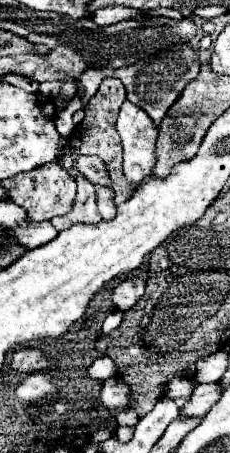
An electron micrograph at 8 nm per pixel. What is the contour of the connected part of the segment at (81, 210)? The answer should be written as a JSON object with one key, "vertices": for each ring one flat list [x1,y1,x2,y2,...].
{"vertices":[[64,158,64,160,60,160,60,164,66,166,66,170,70,170,70,174,76,176,78,194,76,194,72,210,68,214,60,216,60,218,52,218,50,222,54,224,56,230,64,230,64,228,70,228,74,224,98,224,100,222,100,214,96,210,94,186,72,168,72,158]]}

